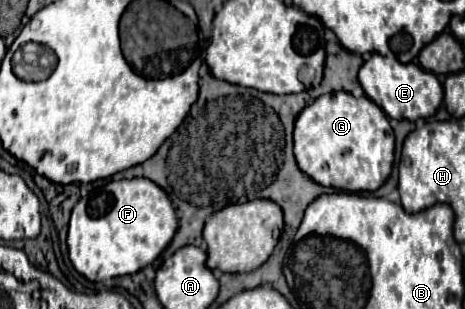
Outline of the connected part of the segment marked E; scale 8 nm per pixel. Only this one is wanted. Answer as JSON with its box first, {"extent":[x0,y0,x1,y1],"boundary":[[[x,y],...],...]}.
{"extent":[358,54,444,120],"boundary":[[[372,54],[360,68],[358,80],[364,88],[364,94],[376,102],[388,118],[394,120],[418,120],[432,116],[438,106],[442,104],[444,92],[438,78],[426,70],[422,70],[416,64],[400,64],[394,54],[383,56]]]}

